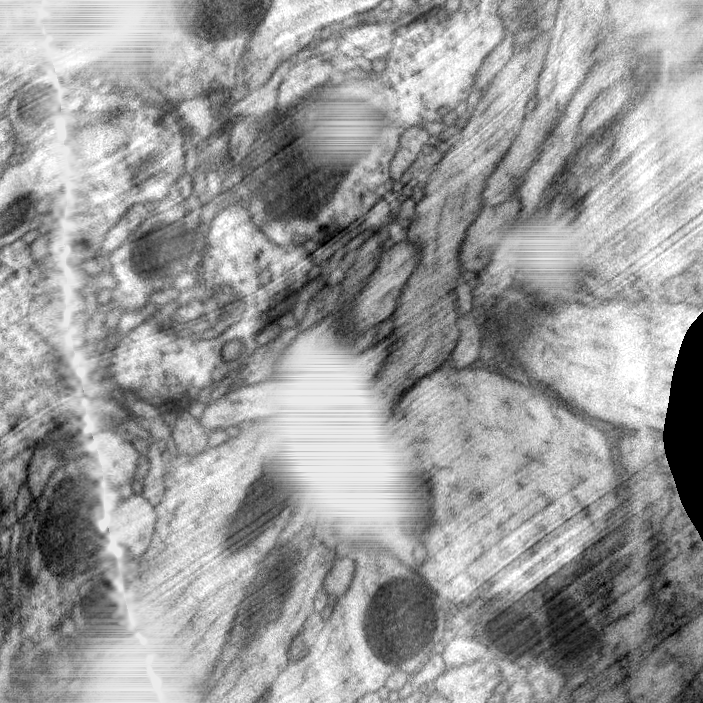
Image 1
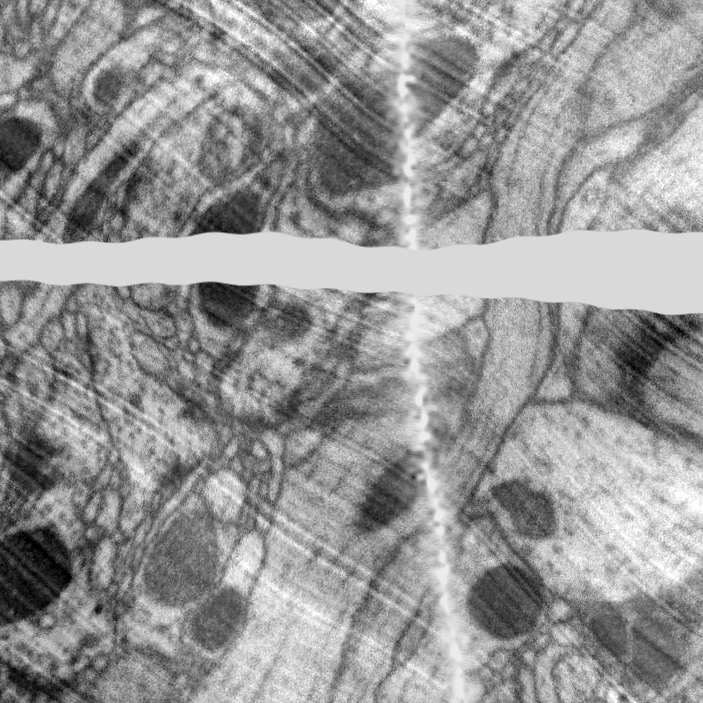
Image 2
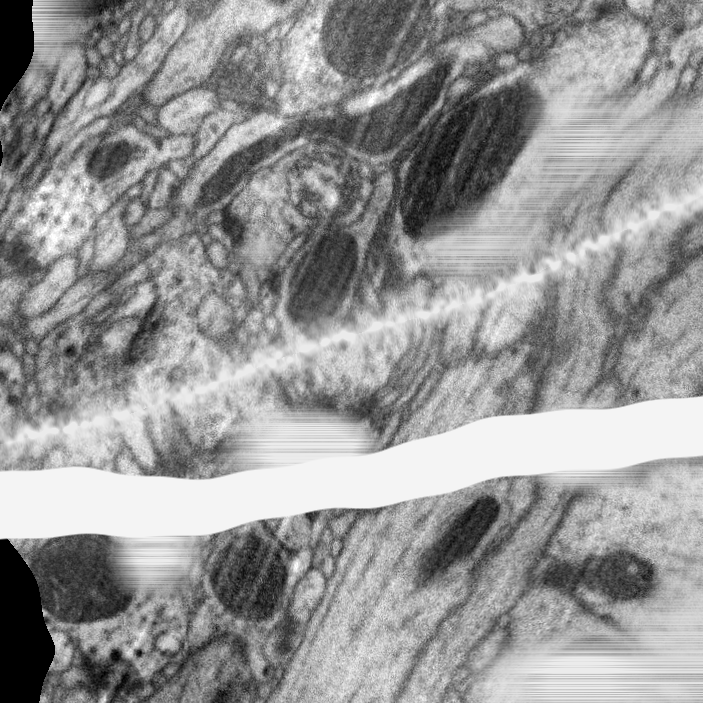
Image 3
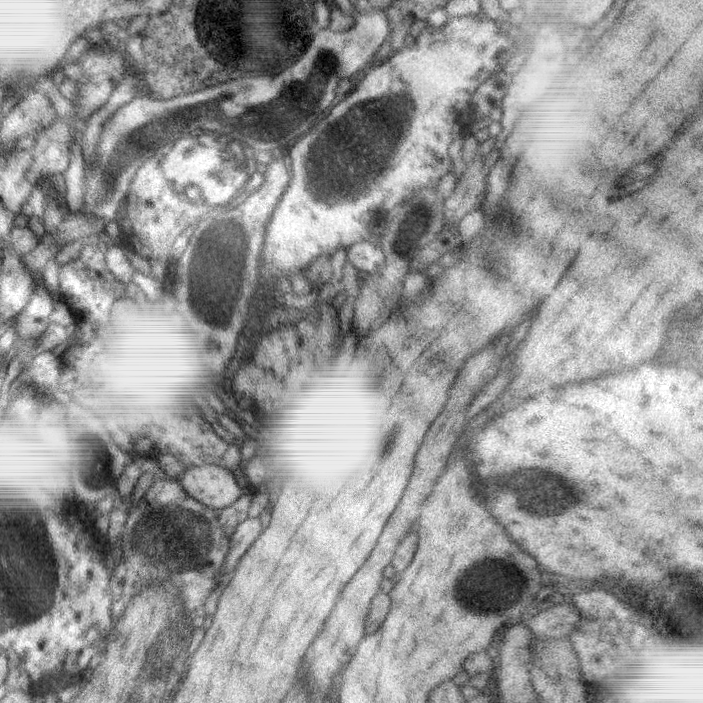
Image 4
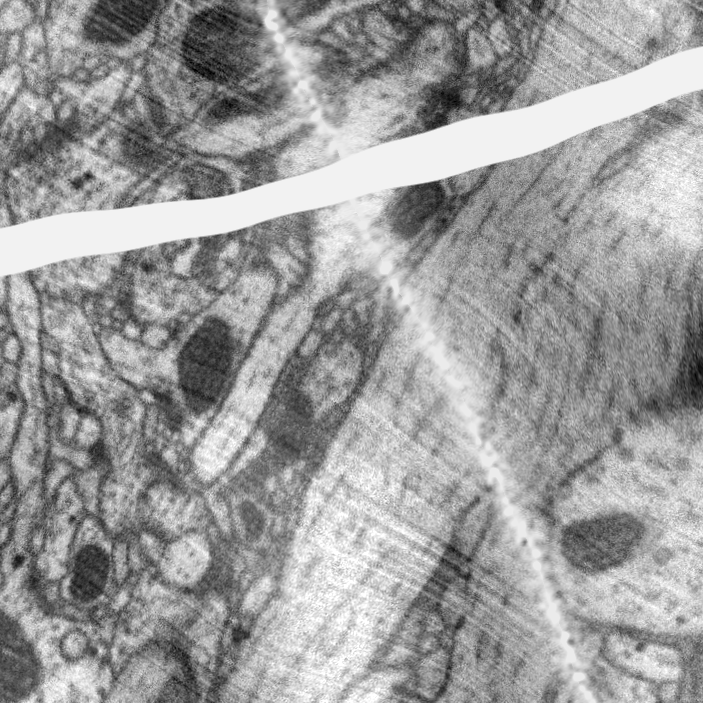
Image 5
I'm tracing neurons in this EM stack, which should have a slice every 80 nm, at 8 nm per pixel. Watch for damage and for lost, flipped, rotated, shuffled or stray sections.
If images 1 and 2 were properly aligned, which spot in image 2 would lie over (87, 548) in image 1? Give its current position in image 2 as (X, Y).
(191, 577)

